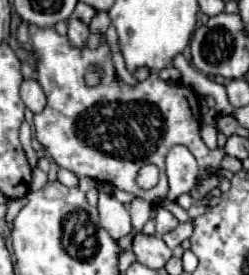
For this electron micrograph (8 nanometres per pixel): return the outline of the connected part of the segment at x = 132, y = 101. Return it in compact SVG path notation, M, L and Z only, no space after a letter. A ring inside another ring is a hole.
M20 23L18 25L18 41L20 45L32 53L34 61L36 61L36 81L40 83L44 95L46 95L46 107L42 109L42 113L34 115L34 127L36 127L36 139L38 143L52 155L52 159L56 161L58 167L70 169L74 171L78 177L92 177L98 183L110 183L118 189L124 189L136 197L142 197L146 201L154 201L154 199L164 199L168 193L168 179L164 173L164 159L166 153L174 147L174 145L186 145L192 155L198 159L200 165L200 177L198 183L194 187L194 191L190 193L194 201L202 199L210 189L218 187L220 179L214 175L214 171L220 167L222 157L226 155L224 149L208 149L200 137L200 99L198 95L180 85L180 83L170 83L158 77L158 73L150 73L146 81L138 83L136 87L130 87L122 81L114 79L114 65L112 65L112 57L110 57L110 49L106 43L100 43L100 47L96 51L84 47L84 49L76 49L70 47L68 37L62 37L56 33L54 27L48 29L40 29L36 25L30 23ZM94 65L100 71L100 83L94 87L86 85L86 69ZM146 163L154 163L160 169L160 181L156 187L144 191L136 185L136 175L138 169Z

